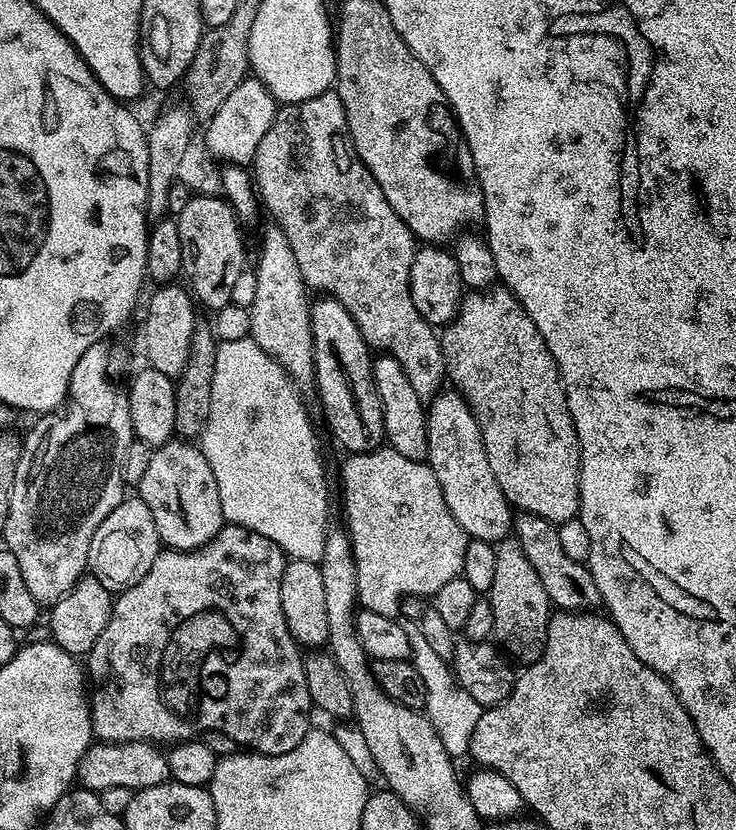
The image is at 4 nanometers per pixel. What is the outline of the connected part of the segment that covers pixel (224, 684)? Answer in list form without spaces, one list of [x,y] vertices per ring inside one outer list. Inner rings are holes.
[[[225,523],[211,542],[191,552],[180,552],[176,548],[159,552],[154,566],[146,570],[146,578],[113,599],[110,622],[106,622],[106,630],[98,634],[98,642],[86,653],[87,675],[91,683],[93,680],[100,687],[90,692],[93,737],[105,744],[141,740],[158,746],[158,710],[152,702],[156,700],[156,660],[168,634],[180,622],[180,634],[186,632],[188,638],[198,642],[196,648],[200,650],[198,674],[190,678],[190,694],[196,706],[202,708],[203,731],[230,734],[241,749],[262,756],[277,756],[294,750],[310,731],[308,719],[314,713],[314,705],[306,686],[301,645],[290,634],[286,614],[282,614],[285,563],[286,553],[270,542],[270,538],[229,523]],[[144,650],[148,652],[144,658],[150,658],[150,662],[142,662]]]

